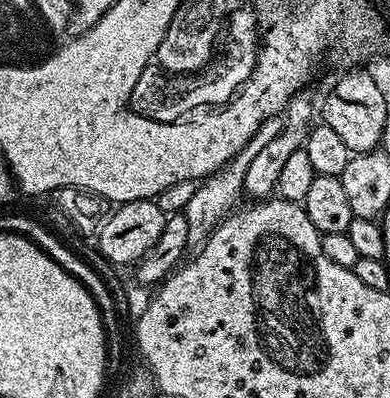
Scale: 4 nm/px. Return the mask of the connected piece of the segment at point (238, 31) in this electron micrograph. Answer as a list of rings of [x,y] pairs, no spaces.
[[[227,18],[227,36],[231,40],[220,49],[211,62],[195,74],[173,75],[164,71],[157,62],[152,62],[141,70],[141,75],[130,93],[128,107],[135,114],[155,123],[178,122],[187,112],[197,108],[217,108],[226,105],[242,89],[242,85],[255,71],[259,51],[259,39],[252,24],[237,26],[237,18]]]

